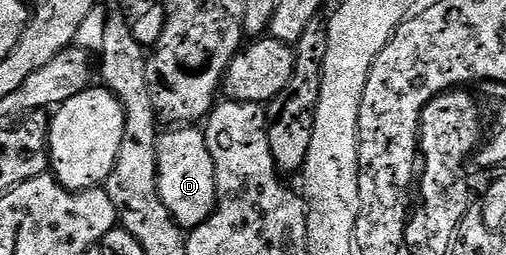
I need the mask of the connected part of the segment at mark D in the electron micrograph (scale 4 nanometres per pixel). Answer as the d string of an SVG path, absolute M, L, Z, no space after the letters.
M173 127L170 133L162 132L157 138L157 150L159 151L159 195L171 211L171 215L177 220L182 230L191 231L203 224L217 209L217 180L215 179L215 163L211 159L211 151L207 151L205 134L197 127Z

